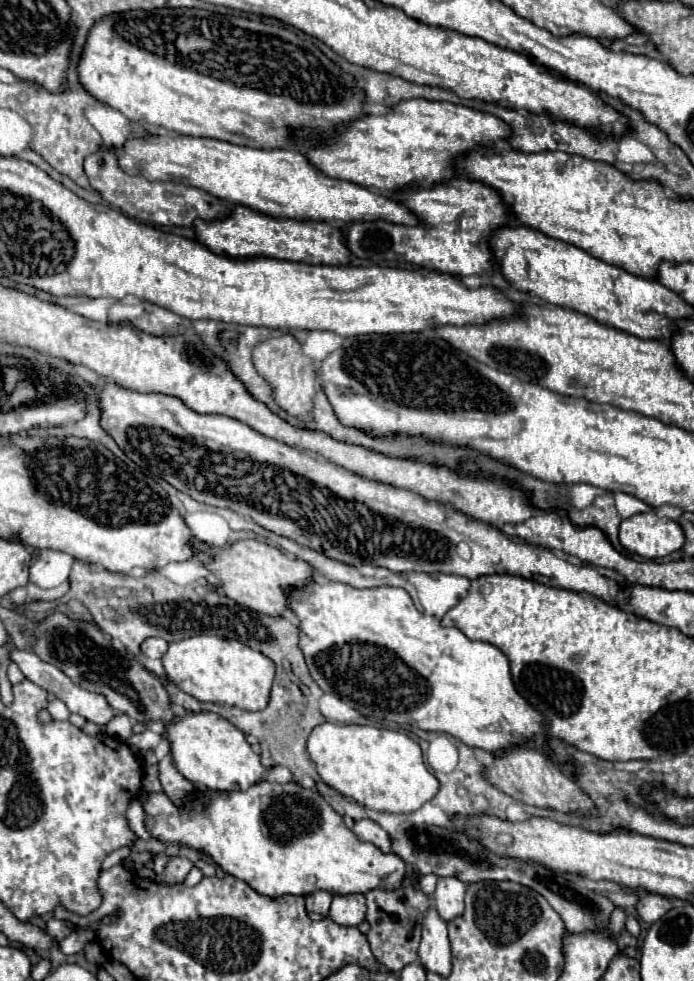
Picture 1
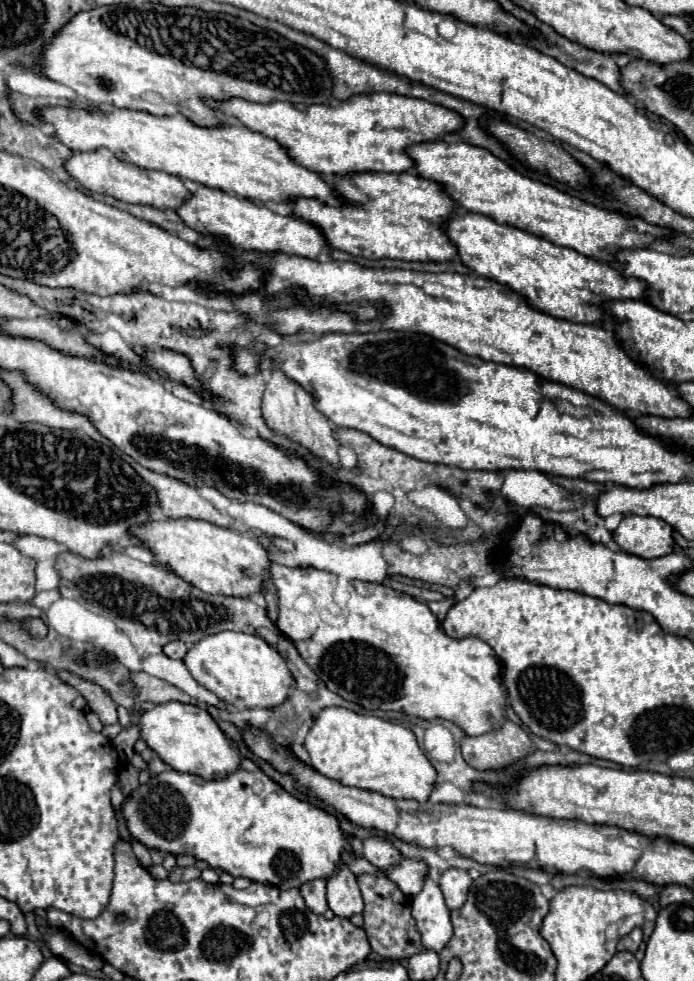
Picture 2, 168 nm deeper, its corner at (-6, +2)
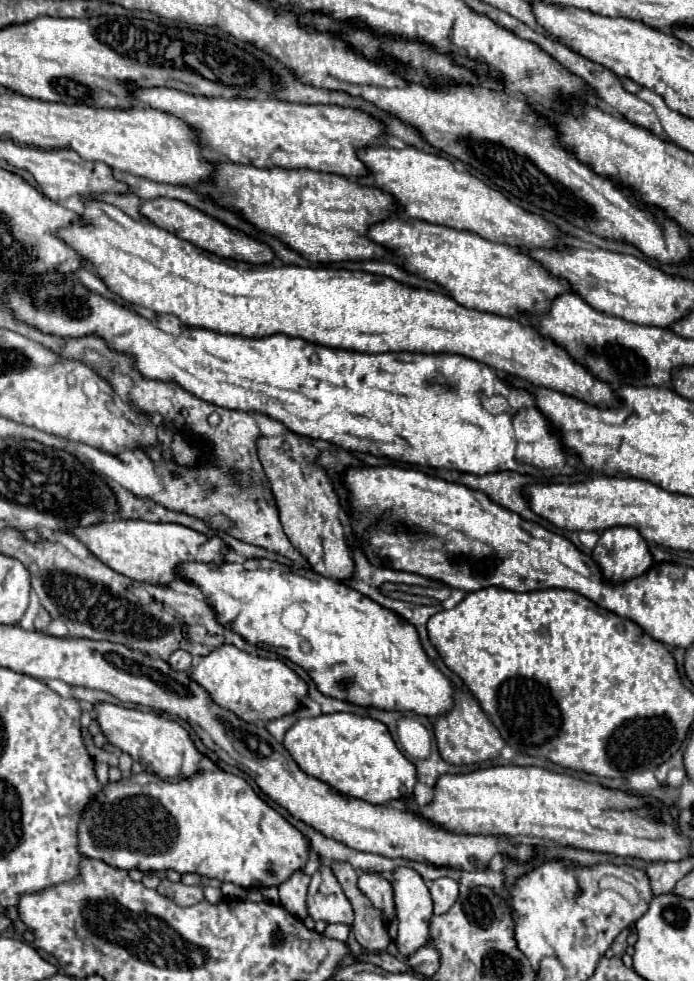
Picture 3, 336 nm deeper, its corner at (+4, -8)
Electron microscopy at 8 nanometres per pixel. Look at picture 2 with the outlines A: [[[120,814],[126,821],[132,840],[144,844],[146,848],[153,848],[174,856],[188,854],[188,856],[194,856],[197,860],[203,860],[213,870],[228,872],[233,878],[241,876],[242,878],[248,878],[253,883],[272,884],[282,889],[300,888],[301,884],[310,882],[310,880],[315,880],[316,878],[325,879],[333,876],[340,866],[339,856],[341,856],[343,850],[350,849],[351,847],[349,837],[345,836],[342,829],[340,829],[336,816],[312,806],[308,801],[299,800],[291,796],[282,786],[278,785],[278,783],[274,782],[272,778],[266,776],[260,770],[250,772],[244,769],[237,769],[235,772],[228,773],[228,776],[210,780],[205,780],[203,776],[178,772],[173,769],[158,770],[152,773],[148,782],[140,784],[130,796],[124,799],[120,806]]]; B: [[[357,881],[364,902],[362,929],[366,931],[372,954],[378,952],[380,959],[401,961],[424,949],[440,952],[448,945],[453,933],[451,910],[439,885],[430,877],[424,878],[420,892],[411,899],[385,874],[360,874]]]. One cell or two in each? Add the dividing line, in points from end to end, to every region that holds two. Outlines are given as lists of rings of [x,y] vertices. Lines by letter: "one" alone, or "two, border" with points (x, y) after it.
A: one
B: two, border (411, 899), (411, 918), (415, 923), (424, 948)

